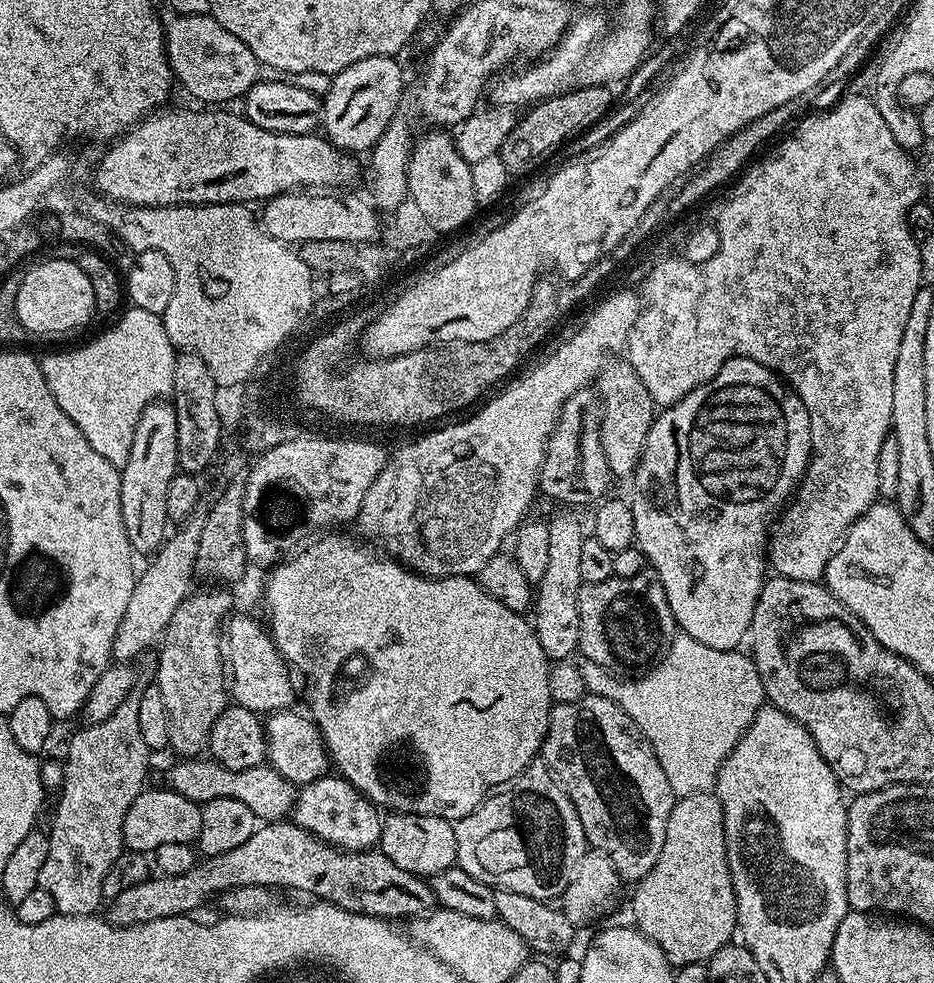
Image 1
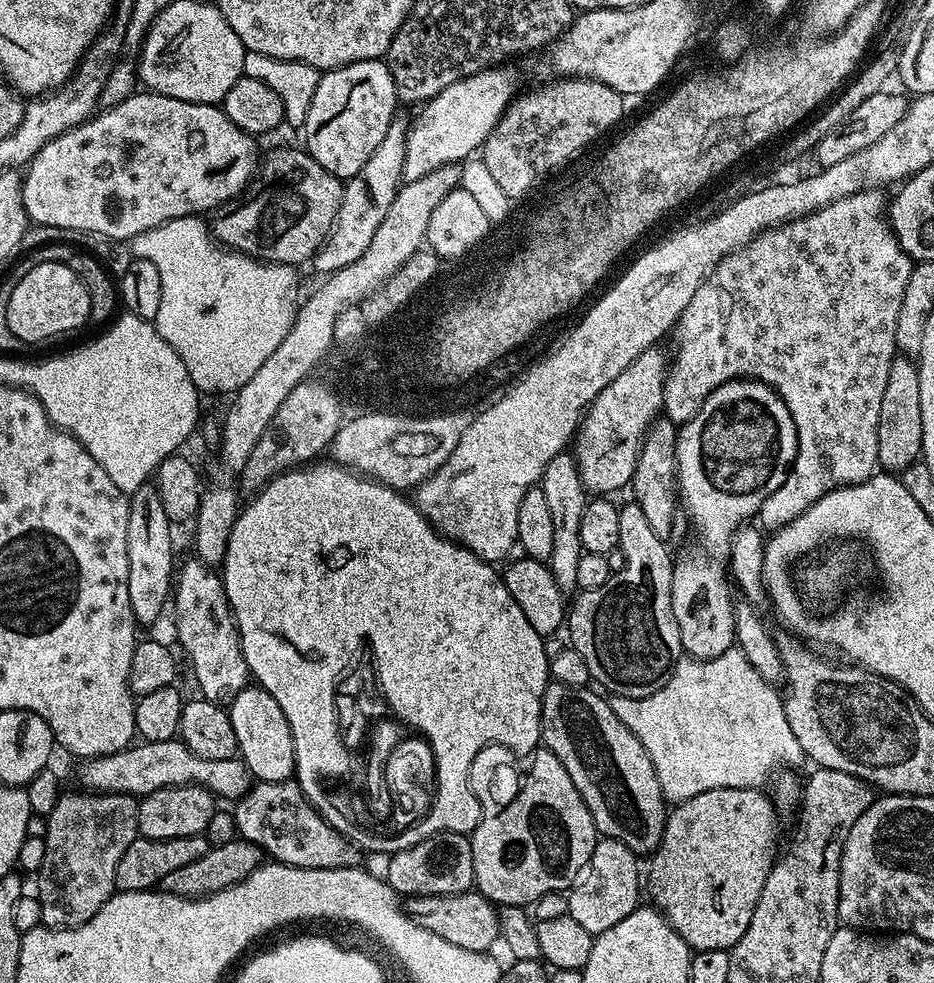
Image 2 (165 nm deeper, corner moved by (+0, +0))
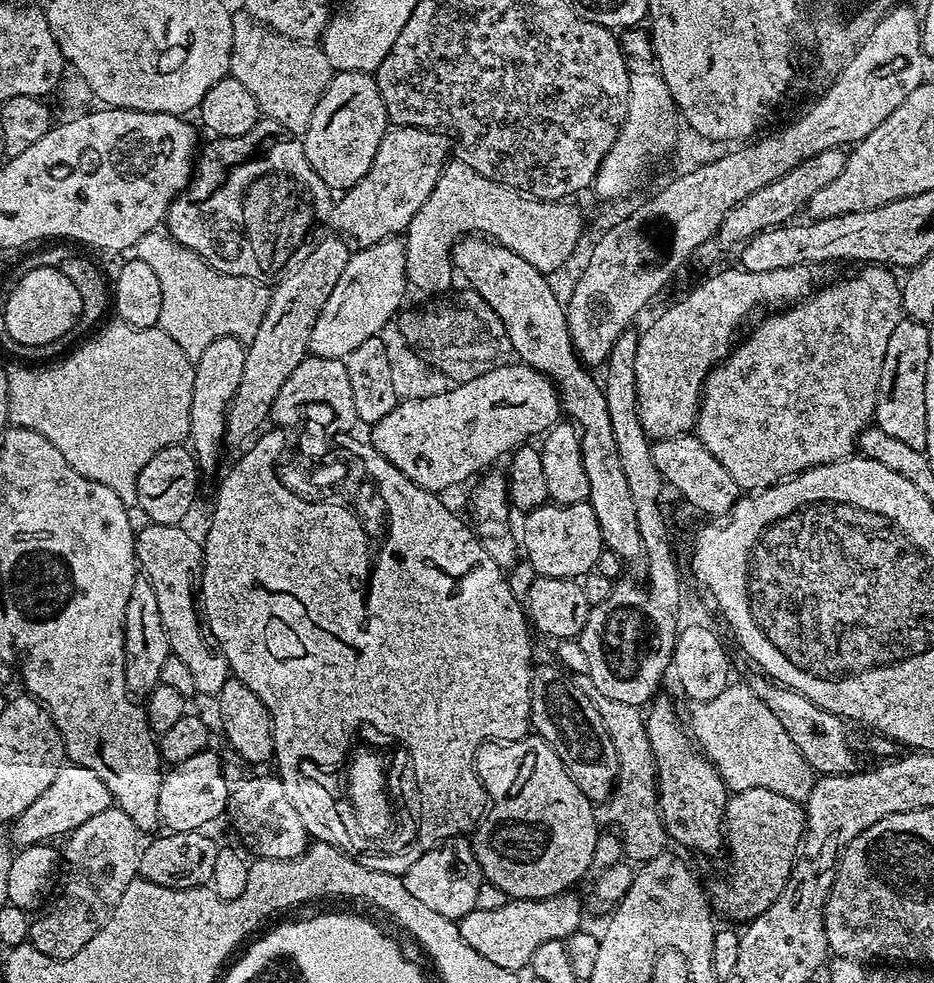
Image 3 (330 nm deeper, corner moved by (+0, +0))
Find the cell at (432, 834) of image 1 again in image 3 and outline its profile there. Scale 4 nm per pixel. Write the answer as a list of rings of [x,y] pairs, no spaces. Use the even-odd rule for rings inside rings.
[[[450,836],[426,850],[426,854],[422,854],[422,858],[418,858],[410,870],[403,872],[402,879],[410,895],[418,898],[418,902],[424,903],[429,910],[442,914],[442,918],[459,922],[481,903],[482,877],[478,858],[472,849],[471,839],[464,836]]]

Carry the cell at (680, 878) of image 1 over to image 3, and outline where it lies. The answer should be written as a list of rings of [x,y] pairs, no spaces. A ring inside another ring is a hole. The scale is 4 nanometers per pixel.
[[[751,788],[750,790],[742,790],[741,792],[732,792],[728,797],[728,804],[724,807],[724,831],[726,833],[726,852],[732,855],[732,869],[728,872],[725,880],[716,880],[710,884],[710,900],[714,905],[715,911],[720,912],[724,916],[729,916],[732,920],[740,920],[739,922],[747,922],[758,918],[758,914],[766,911],[774,901],[782,894],[782,890],[786,890],[786,882],[792,873],[792,867],[796,861],[796,853],[800,851],[800,843],[804,841],[804,810],[801,801],[791,800],[782,794],[774,794],[774,790],[762,790],[761,788]]]

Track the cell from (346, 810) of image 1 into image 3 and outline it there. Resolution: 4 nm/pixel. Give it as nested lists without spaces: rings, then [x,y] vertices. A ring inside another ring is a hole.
[[[277,775],[254,776],[237,787],[231,789],[228,796],[228,807],[226,809],[227,819],[232,820],[235,832],[242,840],[243,844],[252,852],[257,859],[286,861],[293,860],[304,854],[310,846],[310,832],[303,826],[293,804],[286,798],[286,788],[282,785]]]

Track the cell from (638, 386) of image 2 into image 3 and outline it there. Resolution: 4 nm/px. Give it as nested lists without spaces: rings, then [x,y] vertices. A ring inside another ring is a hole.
[[[806,264],[765,272],[751,272],[745,268],[733,266],[698,285],[689,296],[682,297],[677,304],[670,305],[645,332],[642,332],[636,359],[636,381],[638,382],[640,421],[649,437],[653,441],[658,441],[691,433],[696,427],[696,417],[700,415],[704,383],[709,373],[729,355],[733,347],[732,335],[739,330],[740,323],[755,308],[760,308],[763,304],[769,304],[772,310],[780,310],[785,306],[808,299],[821,283],[819,282],[820,272],[819,267]]]

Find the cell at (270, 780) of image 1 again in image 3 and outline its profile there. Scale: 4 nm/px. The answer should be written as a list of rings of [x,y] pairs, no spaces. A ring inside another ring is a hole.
[[[71,762],[65,763],[64,767],[58,770],[54,777],[54,782],[22,810],[22,814],[16,820],[11,821],[10,840],[13,845],[27,846],[29,844],[43,844],[55,841],[55,836],[59,838],[67,837],[82,822],[94,818],[94,814],[102,814],[102,810],[113,807],[114,801],[110,790],[106,790],[106,784],[94,770],[86,770],[86,766],[78,766]]]

